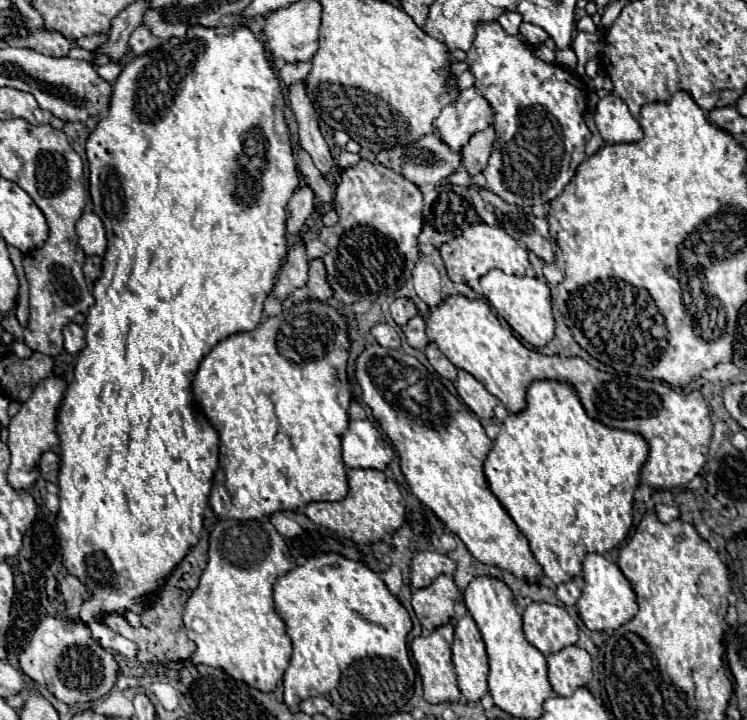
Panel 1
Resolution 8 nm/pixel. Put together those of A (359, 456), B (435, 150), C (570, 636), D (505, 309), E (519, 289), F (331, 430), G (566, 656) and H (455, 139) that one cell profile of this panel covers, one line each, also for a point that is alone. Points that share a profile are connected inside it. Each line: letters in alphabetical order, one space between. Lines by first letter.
A
B
C
D E
F
G
H

